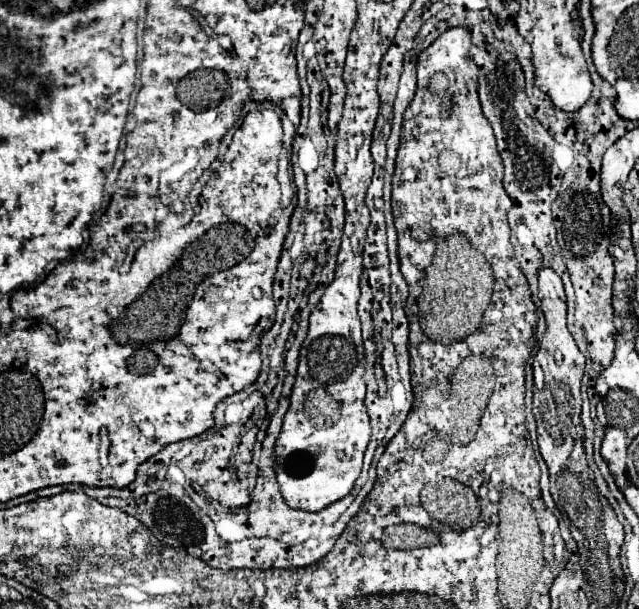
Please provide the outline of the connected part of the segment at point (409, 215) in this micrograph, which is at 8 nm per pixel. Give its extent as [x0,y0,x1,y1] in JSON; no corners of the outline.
[393,27,537,375]

